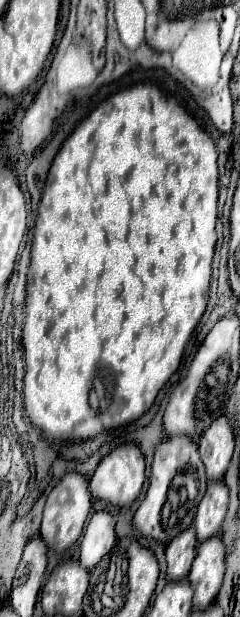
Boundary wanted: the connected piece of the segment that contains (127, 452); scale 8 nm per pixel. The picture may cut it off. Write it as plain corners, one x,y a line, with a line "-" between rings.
135,444
111,450
97,466
89,490
95,500
115,506
131,506
145,482
145,458

